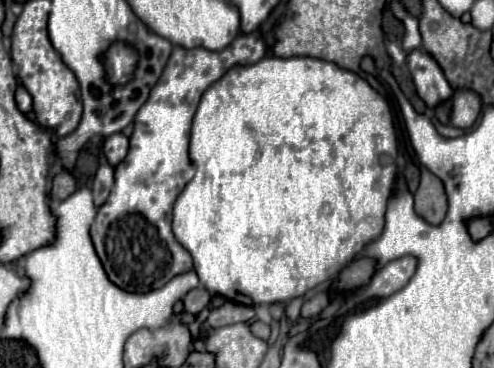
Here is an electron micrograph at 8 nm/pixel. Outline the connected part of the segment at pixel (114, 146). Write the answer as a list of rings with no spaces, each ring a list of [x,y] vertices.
[[[113,134],[113,136],[105,138],[103,154],[111,166],[117,166],[125,158],[127,150],[129,150],[129,140],[123,134]]]

